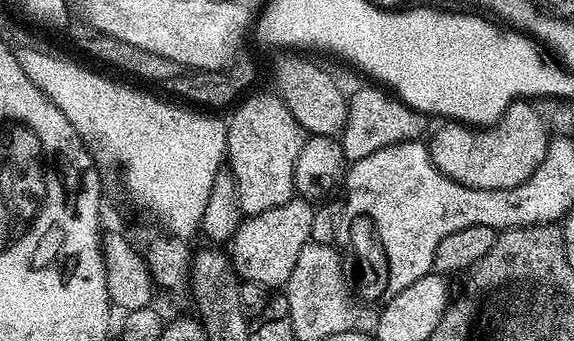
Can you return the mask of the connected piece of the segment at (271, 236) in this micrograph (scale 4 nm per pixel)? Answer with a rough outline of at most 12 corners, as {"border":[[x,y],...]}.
{"border":[[299,196],[247,215],[230,241],[236,275],[283,287],[312,241]]}

